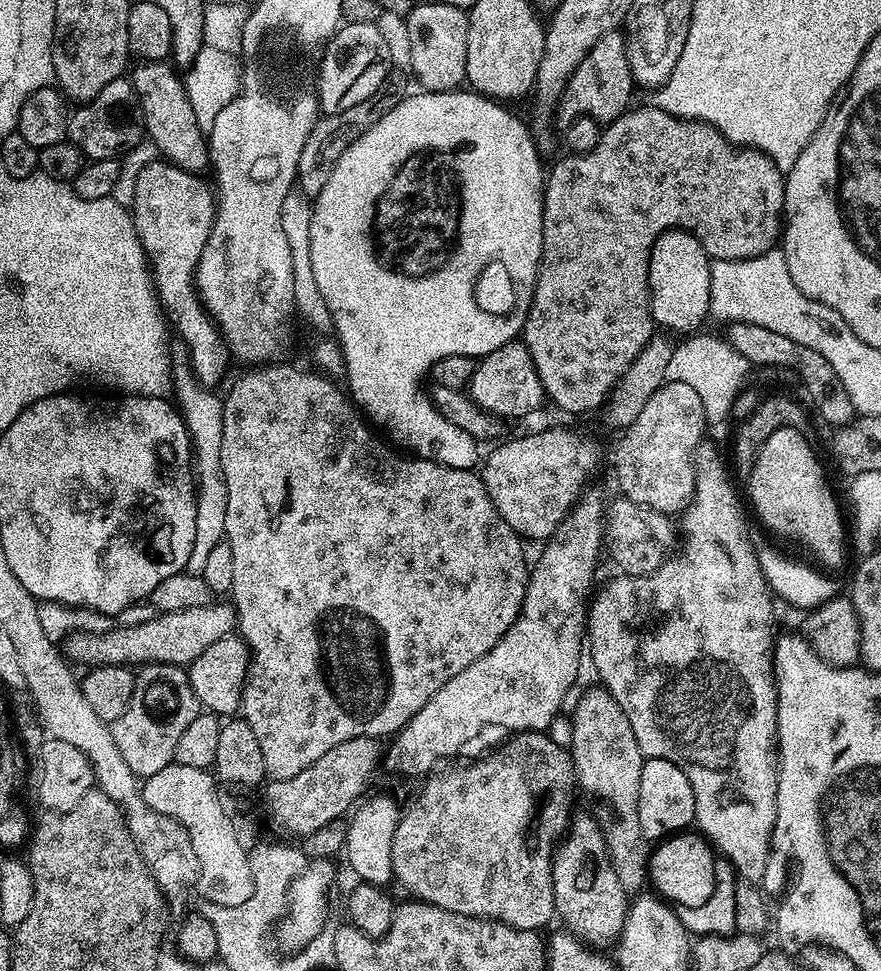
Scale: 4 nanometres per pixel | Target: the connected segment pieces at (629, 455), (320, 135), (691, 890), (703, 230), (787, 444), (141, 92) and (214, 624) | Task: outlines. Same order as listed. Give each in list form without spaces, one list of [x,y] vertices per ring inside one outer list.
[[[680,381],[664,383],[646,402],[633,424],[623,429],[624,441],[616,452],[616,480],[624,491],[621,493],[634,503],[652,508],[656,512],[683,513],[696,493],[696,454],[705,439],[704,428],[706,429],[706,421],[698,394]]]
[[[385,82],[377,92],[370,94],[370,98],[366,98],[366,102],[358,102],[358,106],[350,106],[350,110],[342,114],[321,115],[317,119],[316,125],[312,127],[306,138],[306,146],[302,146],[302,154],[298,158],[296,167],[295,187],[301,195],[315,198],[318,194],[322,194],[322,186],[330,182],[330,174],[334,170],[336,160],[342,158],[344,151],[358,138],[362,138],[362,134],[366,134],[366,130],[370,130],[370,126],[374,126],[378,118],[382,118],[387,112],[394,110],[394,106],[400,104],[402,91],[400,92],[398,85],[392,83]]]
[[[673,834],[659,841],[651,849],[648,862],[650,884],[657,888],[655,891],[669,905],[679,906],[680,908],[702,906],[710,898],[710,894],[714,894],[714,882],[716,881],[718,867],[717,857],[714,855],[709,841],[700,834],[688,835]]]
[[[633,107],[601,131],[598,146],[592,152],[565,155],[565,160],[549,167],[544,182],[544,217],[542,218],[542,258],[540,273],[536,276],[536,289],[528,317],[524,323],[522,343],[532,359],[532,368],[540,380],[543,395],[552,399],[564,412],[592,412],[612,395],[630,366],[642,354],[642,350],[653,339],[654,321],[650,315],[650,304],[646,299],[646,277],[648,255],[654,242],[664,232],[677,230],[688,232],[698,240],[702,250],[712,260],[749,260],[761,256],[777,247],[782,236],[782,213],[784,210],[785,175],[768,159],[755,150],[735,150],[715,128],[699,122],[687,122],[661,111],[660,108]]]
[[[779,428],[770,434],[770,438],[766,438],[750,464],[752,473],[748,476],[748,496],[765,529],[781,528],[786,535],[797,536],[825,564],[825,569],[840,568],[844,564],[844,520],[840,517],[836,496],[824,477],[824,468],[804,434],[799,428]]]
[[[140,62],[130,72],[132,88],[140,106],[140,118],[144,121],[147,139],[152,139],[151,147],[161,152],[167,163],[183,168],[185,172],[203,173],[209,167],[208,145],[205,133],[196,122],[194,108],[190,106],[184,81],[175,76],[164,62]]]
[[[229,603],[212,604],[210,606],[185,607],[180,611],[161,613],[154,616],[136,627],[116,628],[113,632],[80,632],[77,636],[69,635],[66,640],[67,651],[85,660],[88,666],[137,666],[142,662],[160,662],[162,664],[181,664],[187,666],[192,664],[194,658],[202,654],[206,646],[213,645],[224,636],[229,635],[236,626],[235,608]]]

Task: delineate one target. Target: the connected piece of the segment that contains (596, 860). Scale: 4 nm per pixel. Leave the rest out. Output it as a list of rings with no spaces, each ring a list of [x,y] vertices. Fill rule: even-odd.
[[[591,815],[580,816],[576,821],[575,819],[571,821],[566,835],[559,841],[551,857],[550,904],[555,915],[557,912],[564,919],[563,927],[588,946],[600,946],[596,944],[604,944],[607,940],[615,941],[624,928],[624,919],[630,907],[630,900],[622,890],[622,882],[618,882],[618,874],[614,874],[614,866],[608,857],[608,847],[600,832],[600,825]]]

